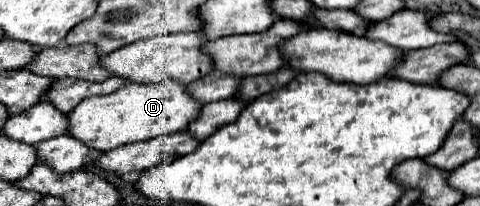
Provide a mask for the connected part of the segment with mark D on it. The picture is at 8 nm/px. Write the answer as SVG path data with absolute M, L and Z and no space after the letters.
M159 82L149 86L123 84L109 96L91 96L79 102L67 116L67 134L97 152L109 152L117 146L151 140L157 136L181 132L197 116L199 104L179 82Z

